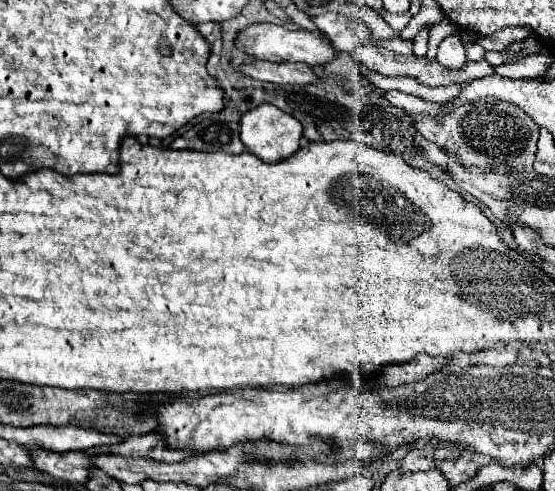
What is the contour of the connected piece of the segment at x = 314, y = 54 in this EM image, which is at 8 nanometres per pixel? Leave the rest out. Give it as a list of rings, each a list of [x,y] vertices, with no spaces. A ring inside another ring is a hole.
[[[251,24],[249,28],[241,30],[235,38],[235,46],[259,60],[269,62],[305,62],[311,66],[323,66],[325,62],[335,58],[335,50],[329,40],[321,32],[307,32],[307,30],[287,30],[275,24]]]

